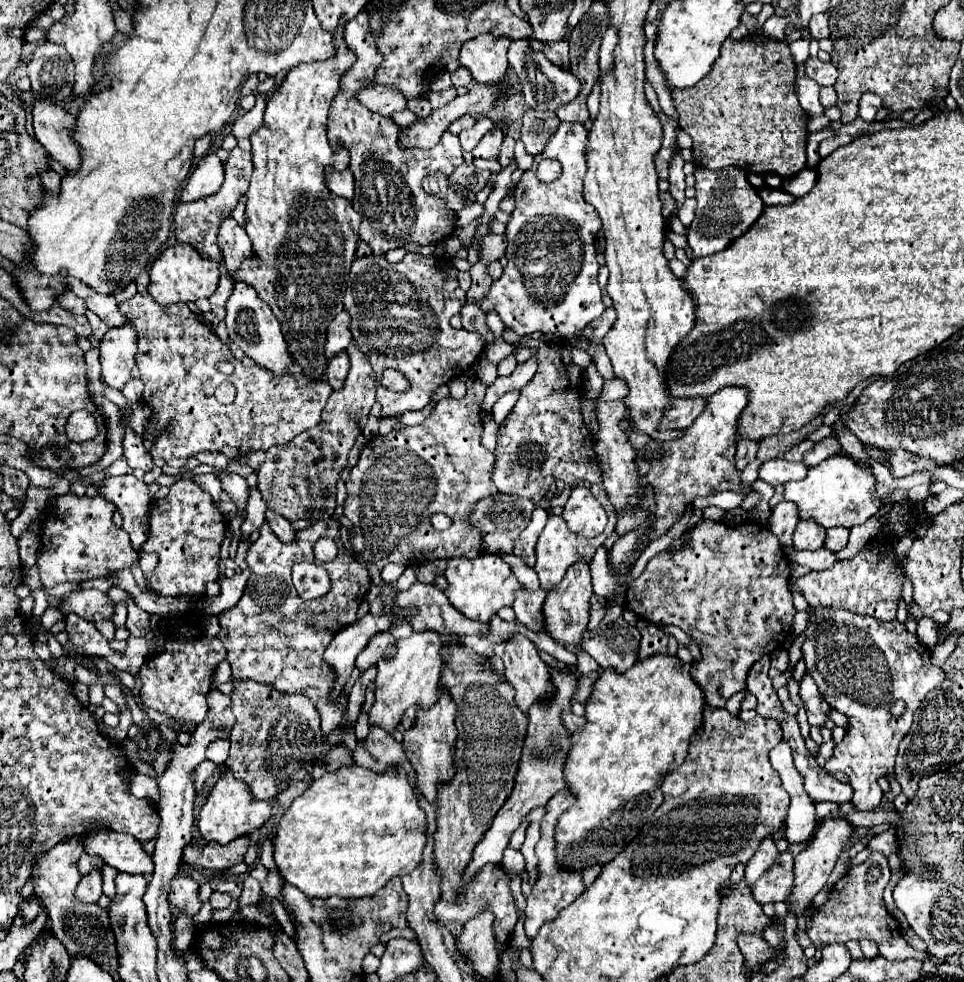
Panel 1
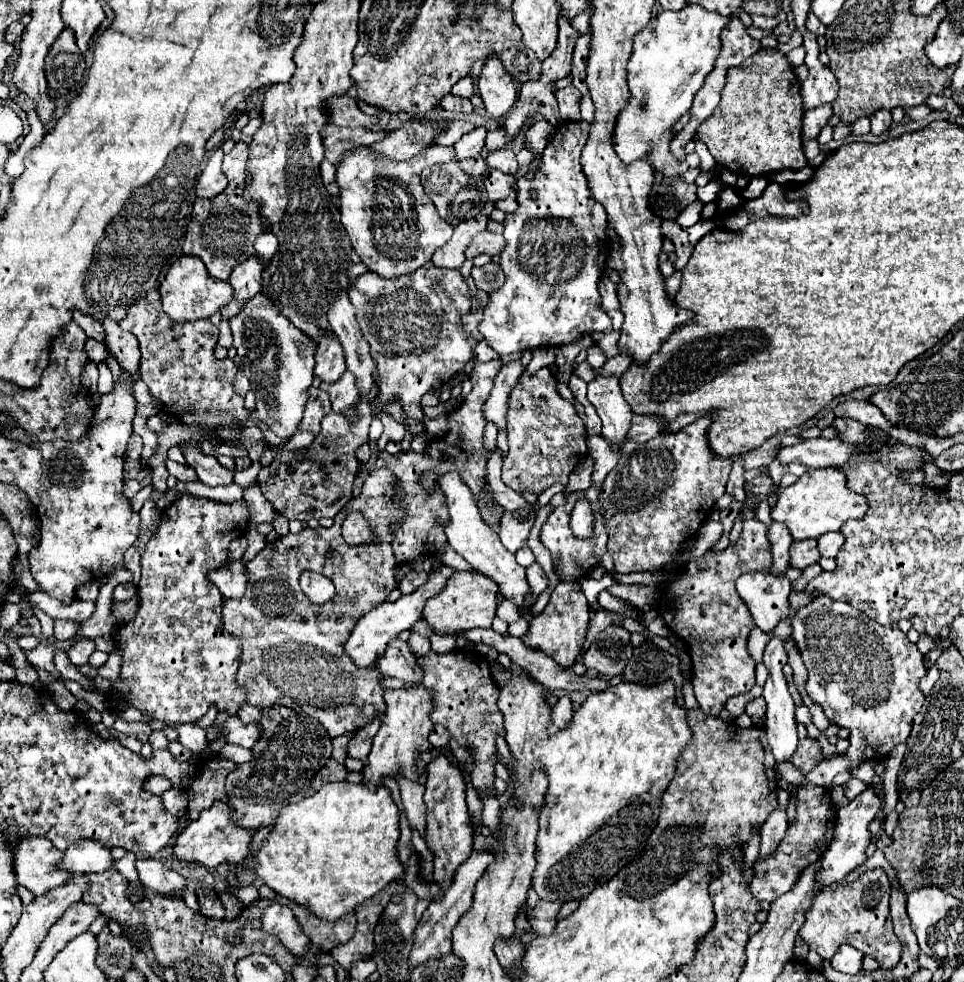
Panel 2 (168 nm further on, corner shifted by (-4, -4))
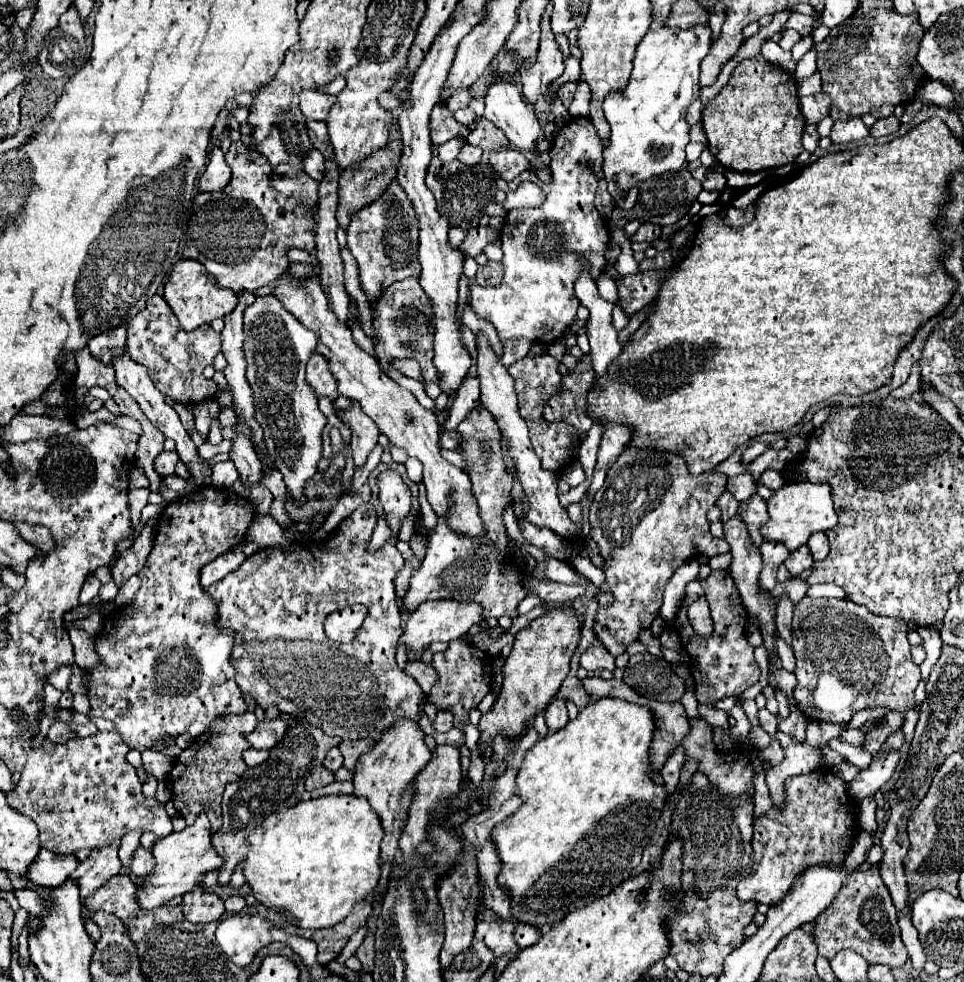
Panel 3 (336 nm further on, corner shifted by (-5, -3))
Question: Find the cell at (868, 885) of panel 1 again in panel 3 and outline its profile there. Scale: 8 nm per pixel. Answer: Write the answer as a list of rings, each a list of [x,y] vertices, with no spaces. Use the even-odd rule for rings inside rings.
[[[873,864],[867,872],[855,872],[843,884],[835,900],[817,916],[813,938],[819,948],[819,956],[831,960],[843,948],[851,948],[861,954],[869,964],[885,964],[885,966],[903,966],[907,962],[907,950],[901,942],[897,910],[891,902],[889,890],[881,880],[879,864]]]

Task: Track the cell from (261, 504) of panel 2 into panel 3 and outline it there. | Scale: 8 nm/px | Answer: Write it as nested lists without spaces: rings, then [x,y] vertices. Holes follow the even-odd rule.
[[[235,436],[233,438],[233,448],[229,452],[235,468],[239,470],[239,478],[241,482],[251,488],[261,480],[261,460],[257,456],[257,452],[253,450],[253,444],[249,438],[245,436]]]

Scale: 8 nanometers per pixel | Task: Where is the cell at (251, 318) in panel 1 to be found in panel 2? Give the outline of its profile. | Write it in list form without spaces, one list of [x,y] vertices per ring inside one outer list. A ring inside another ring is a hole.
[[[264,295],[252,297],[244,311],[230,321],[234,347],[244,365],[244,375],[250,379],[250,389],[256,395],[256,417],[280,439],[290,439],[302,421],[308,401],[308,385],[314,379],[316,341],[294,327]]]

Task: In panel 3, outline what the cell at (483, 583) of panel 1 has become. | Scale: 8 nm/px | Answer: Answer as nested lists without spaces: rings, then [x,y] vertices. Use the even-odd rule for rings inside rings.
[[[429,600],[425,604],[419,604],[417,610],[407,618],[405,632],[401,640],[415,652],[421,652],[427,648],[433,640],[439,642],[451,642],[457,638],[463,638],[471,626],[477,626],[483,622],[483,608],[477,602],[457,602],[457,600]]]

